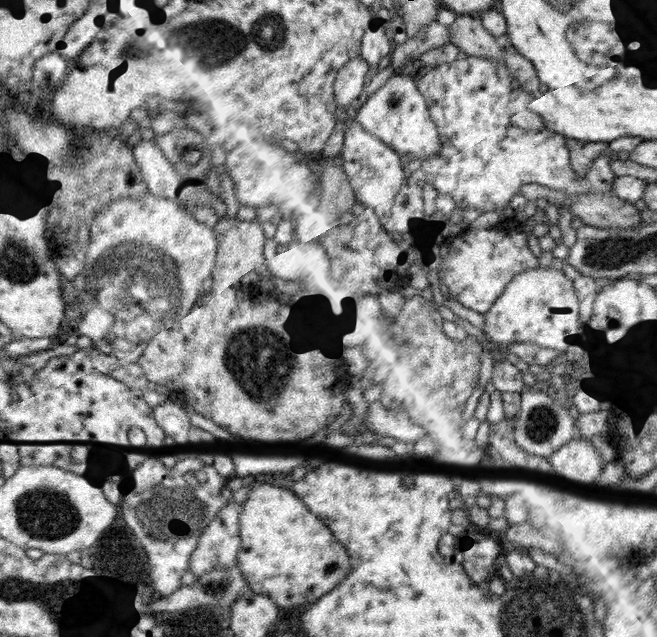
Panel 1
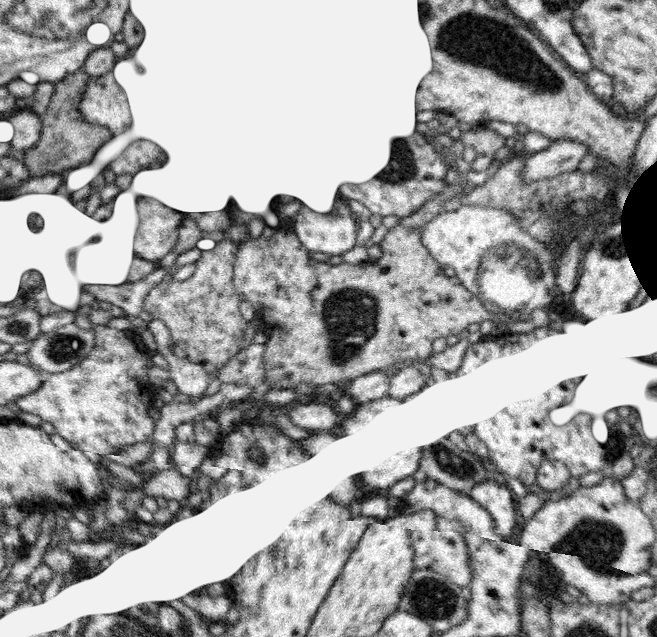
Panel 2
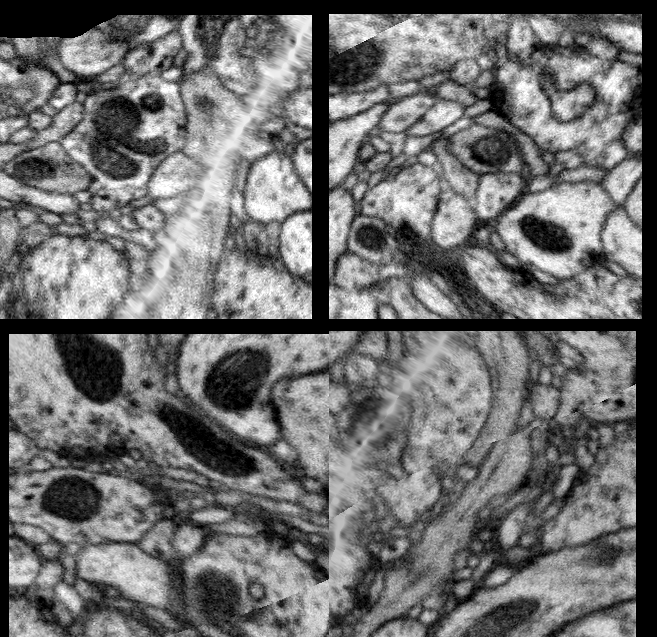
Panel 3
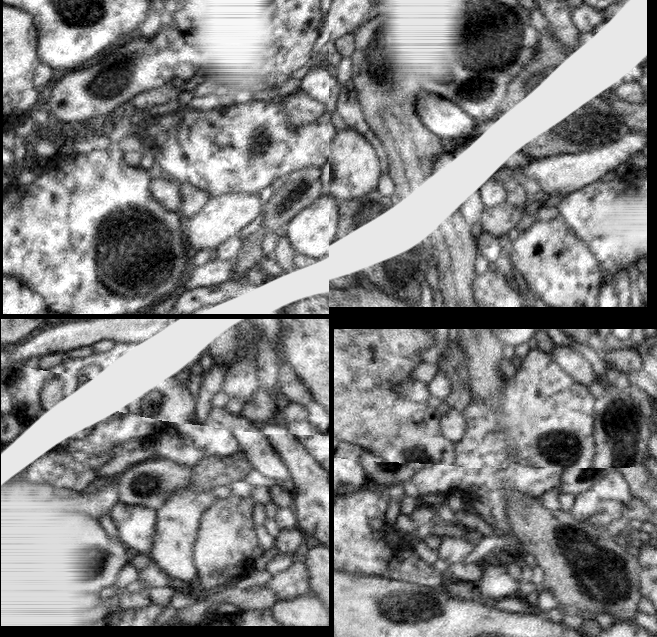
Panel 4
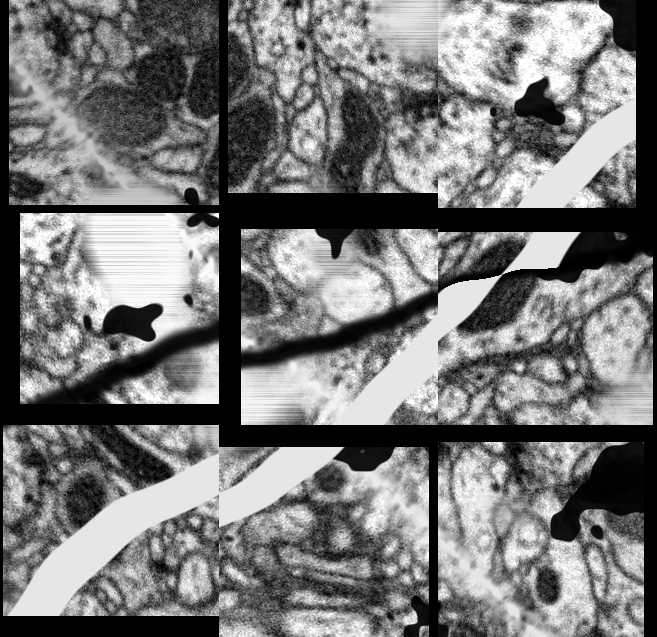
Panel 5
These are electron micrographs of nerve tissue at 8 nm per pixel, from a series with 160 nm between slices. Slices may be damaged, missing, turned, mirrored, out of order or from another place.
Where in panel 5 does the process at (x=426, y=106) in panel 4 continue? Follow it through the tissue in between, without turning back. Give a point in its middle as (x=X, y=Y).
(x=184, y=158)

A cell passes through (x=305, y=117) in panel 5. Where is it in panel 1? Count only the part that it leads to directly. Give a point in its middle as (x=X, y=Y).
(x=348, y=83)

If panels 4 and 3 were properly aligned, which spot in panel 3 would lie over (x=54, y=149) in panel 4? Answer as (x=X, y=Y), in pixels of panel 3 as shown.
(x=280, y=517)

